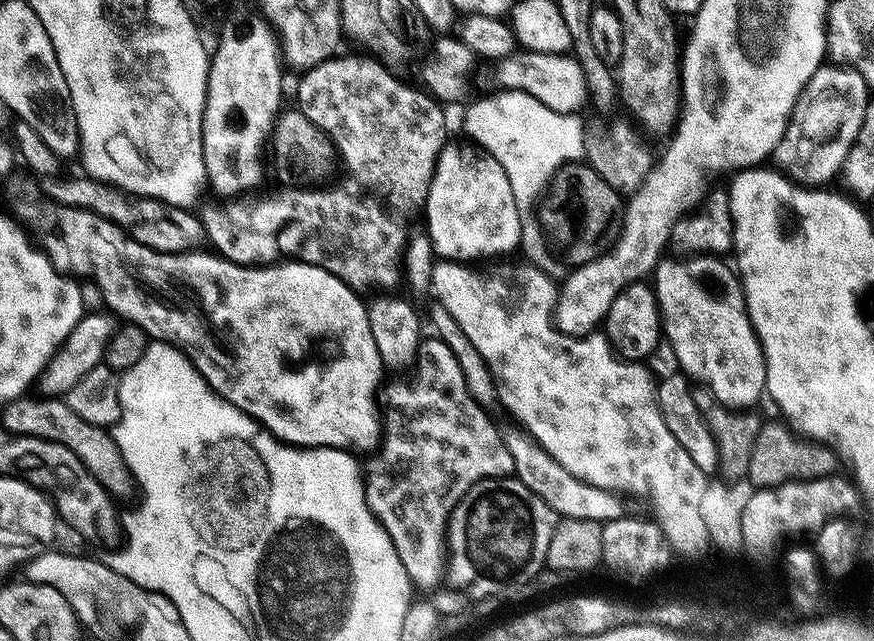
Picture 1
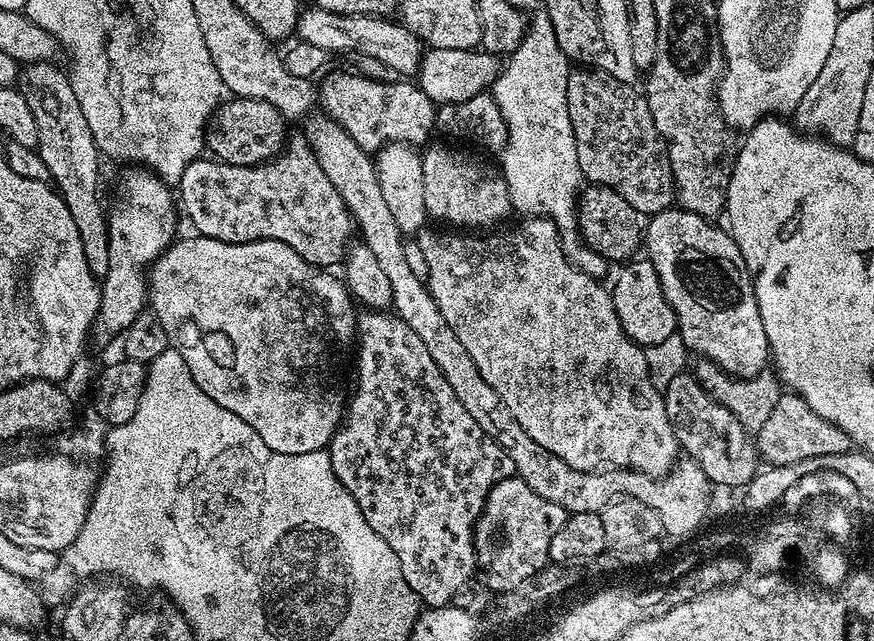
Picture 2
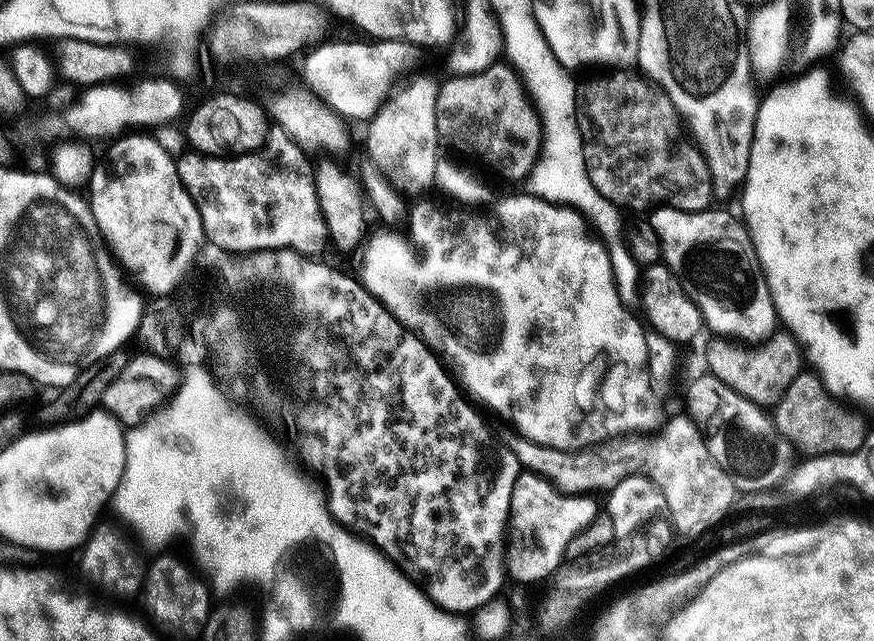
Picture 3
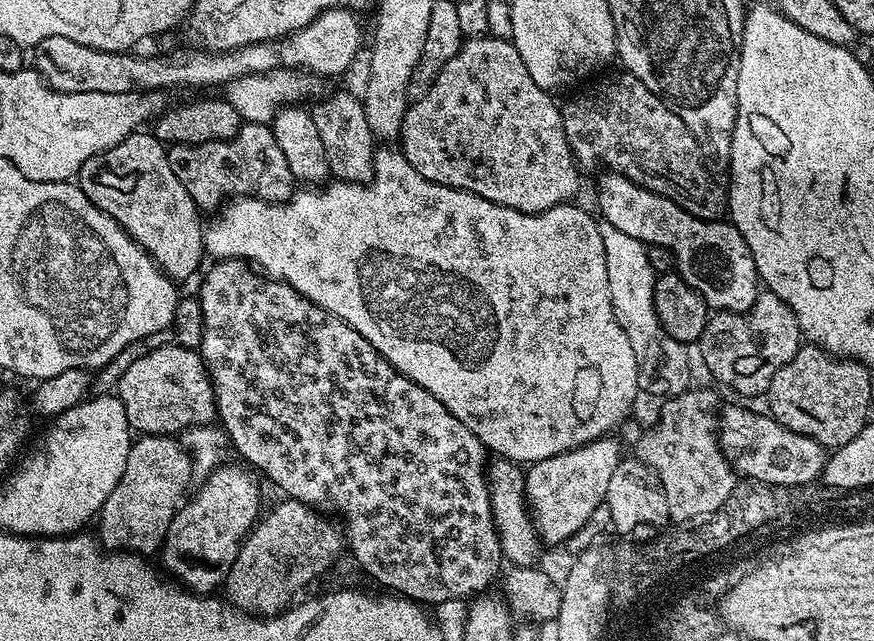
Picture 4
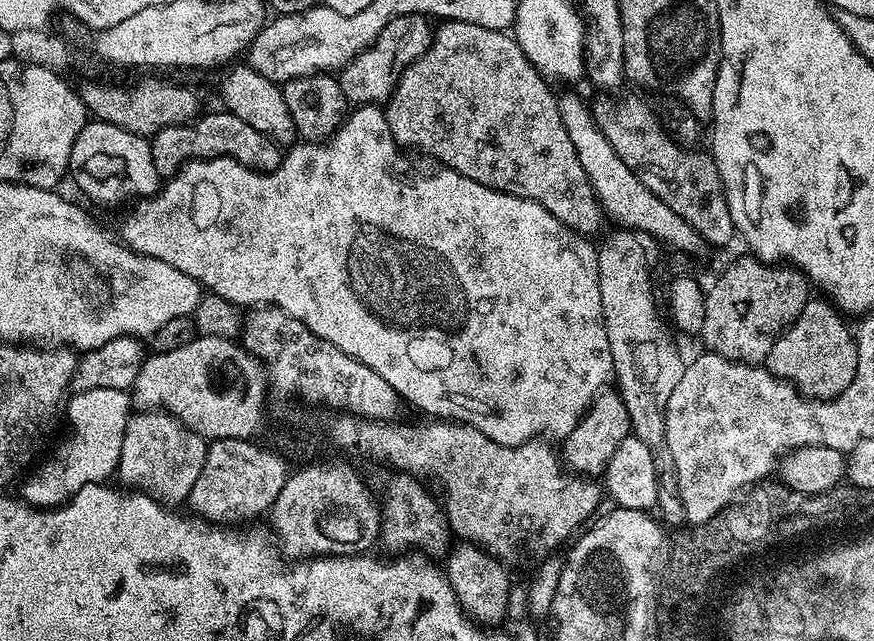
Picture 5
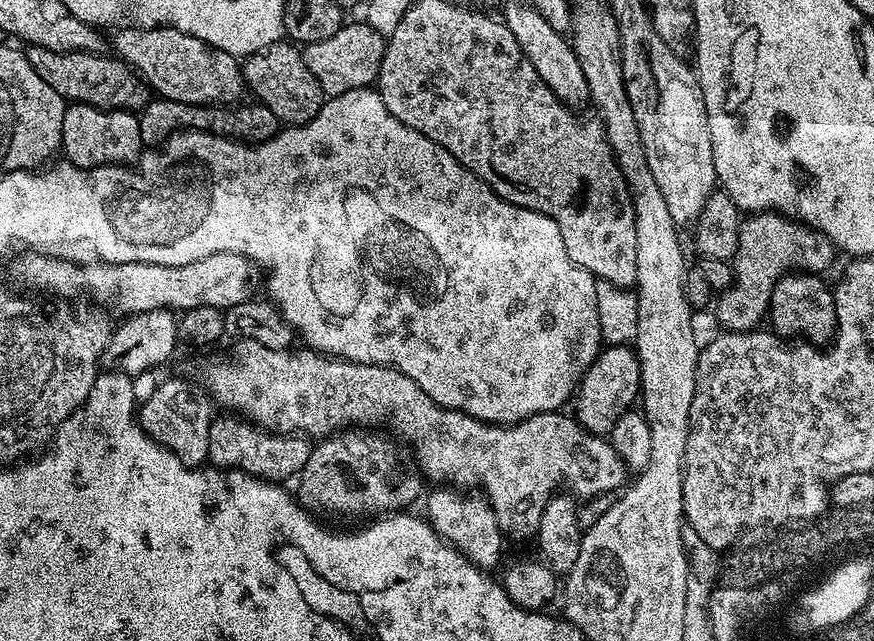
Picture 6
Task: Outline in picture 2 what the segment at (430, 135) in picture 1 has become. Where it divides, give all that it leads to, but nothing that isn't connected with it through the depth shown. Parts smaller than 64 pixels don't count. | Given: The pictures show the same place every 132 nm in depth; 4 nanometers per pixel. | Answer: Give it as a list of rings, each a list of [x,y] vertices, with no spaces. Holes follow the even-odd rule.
[[[332,72],[321,84],[318,84],[318,104],[319,107],[324,107],[321,109],[331,116],[340,127],[348,131],[350,138],[357,146],[369,154],[376,154],[389,144],[424,146],[429,143],[428,135],[436,128],[437,105],[415,83],[396,82],[400,84],[390,84],[391,82],[387,79],[368,79],[359,74],[346,72]],[[289,139],[286,147],[281,151],[280,155],[269,160],[267,164],[234,166],[233,164],[221,164],[220,161],[215,158],[201,158],[194,162],[190,162],[190,166],[186,166],[186,170],[182,170],[182,178],[178,181],[179,207],[182,209],[182,212],[182,207],[184,207],[184,212],[188,215],[189,222],[196,227],[193,229],[195,229],[199,235],[205,236],[206,238],[214,238],[215,240],[230,242],[231,244],[254,242],[255,240],[277,240],[278,242],[286,242],[286,246],[290,246],[295,252],[302,254],[302,258],[306,261],[315,262],[320,266],[332,266],[328,264],[339,265],[341,261],[343,261],[350,247],[350,241],[353,239],[351,236],[354,236],[354,221],[352,215],[348,212],[348,207],[344,205],[342,194],[338,194],[338,190],[334,190],[332,188],[330,178],[326,178],[326,174],[322,170],[322,166],[318,162],[318,158],[315,154],[307,155],[308,156],[300,156],[299,142]]]

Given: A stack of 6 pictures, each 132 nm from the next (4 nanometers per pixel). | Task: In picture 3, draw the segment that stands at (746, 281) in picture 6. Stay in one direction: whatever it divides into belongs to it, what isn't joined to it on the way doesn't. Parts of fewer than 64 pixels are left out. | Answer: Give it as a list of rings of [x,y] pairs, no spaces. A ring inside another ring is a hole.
[[[776,330],[751,346],[731,338],[712,338],[704,348],[704,360],[708,363],[707,371],[730,386],[730,390],[755,404],[772,406],[802,370],[802,349],[791,332]]]

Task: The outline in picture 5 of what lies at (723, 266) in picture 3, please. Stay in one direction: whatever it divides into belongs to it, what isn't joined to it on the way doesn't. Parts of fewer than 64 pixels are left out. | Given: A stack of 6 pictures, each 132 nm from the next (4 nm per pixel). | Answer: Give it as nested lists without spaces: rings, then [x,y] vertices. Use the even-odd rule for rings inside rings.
[[[576,92],[559,93],[556,96],[558,114],[562,114],[562,126],[566,126],[566,134],[570,134],[570,142],[574,146],[574,154],[578,154],[578,162],[582,162],[582,170],[586,170],[586,178],[594,190],[597,202],[609,217],[617,220],[617,225],[628,230],[635,230],[645,237],[653,236],[656,240],[669,240],[671,247],[677,252],[687,252],[697,254],[706,248],[706,241],[700,237],[698,230],[690,226],[662,198],[658,198],[654,193],[641,182],[618,158],[614,146],[602,134],[602,130],[596,125],[596,119],[592,117],[592,109],[589,101],[583,100]]]

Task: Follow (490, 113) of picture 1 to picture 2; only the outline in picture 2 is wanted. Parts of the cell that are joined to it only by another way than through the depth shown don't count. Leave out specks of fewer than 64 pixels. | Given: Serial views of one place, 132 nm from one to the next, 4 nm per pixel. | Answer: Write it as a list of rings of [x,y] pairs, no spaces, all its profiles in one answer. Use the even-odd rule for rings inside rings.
[[[544,10],[531,13],[524,39],[507,57],[500,76],[493,82],[490,94],[502,110],[508,127],[508,143],[502,149],[502,175],[513,209],[524,218],[549,220],[560,231],[560,245],[566,262],[582,274],[604,278],[610,261],[598,254],[580,237],[576,222],[582,177],[578,166],[578,150],[566,102],[566,78],[570,59],[561,50],[555,28]]]

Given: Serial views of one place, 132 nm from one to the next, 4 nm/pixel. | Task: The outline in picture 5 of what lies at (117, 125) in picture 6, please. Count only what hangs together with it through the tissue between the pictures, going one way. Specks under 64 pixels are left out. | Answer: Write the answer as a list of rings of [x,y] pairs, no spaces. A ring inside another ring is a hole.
[[[93,119],[84,125],[74,142],[74,150],[68,163],[70,180],[86,195],[100,204],[120,204],[137,198],[155,196],[162,187],[162,178],[154,170],[151,143],[130,130],[122,130],[113,124]]]

